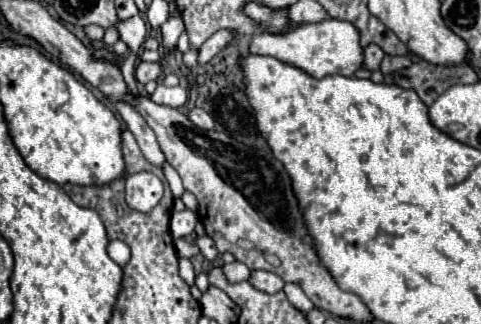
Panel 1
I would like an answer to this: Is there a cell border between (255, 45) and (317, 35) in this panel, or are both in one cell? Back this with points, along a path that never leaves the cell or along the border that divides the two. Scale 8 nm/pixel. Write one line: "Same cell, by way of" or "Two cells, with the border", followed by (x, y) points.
Same cell, by way of (298, 41)

